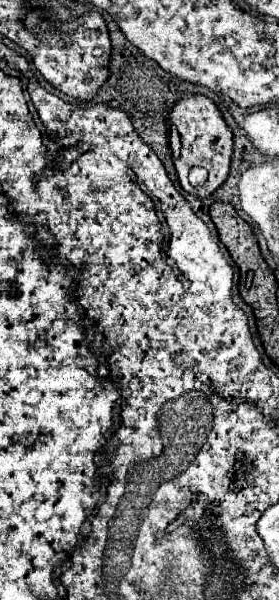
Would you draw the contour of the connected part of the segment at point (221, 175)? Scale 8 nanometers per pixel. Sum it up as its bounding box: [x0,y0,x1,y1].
[168,95,232,197]

